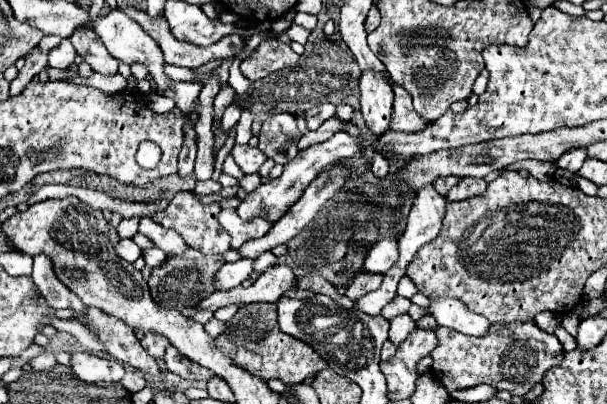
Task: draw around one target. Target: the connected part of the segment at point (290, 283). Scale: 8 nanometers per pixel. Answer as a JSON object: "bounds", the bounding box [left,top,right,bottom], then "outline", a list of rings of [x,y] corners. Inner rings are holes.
{"bounds":[200,263,296,311],"outline":[[[280,263],[264,271],[250,287],[236,287],[232,291],[216,291],[210,297],[206,297],[200,303],[200,309],[216,311],[226,305],[240,305],[240,303],[254,303],[254,301],[266,301],[276,303],[284,293],[296,289],[296,275],[292,267]]]}

